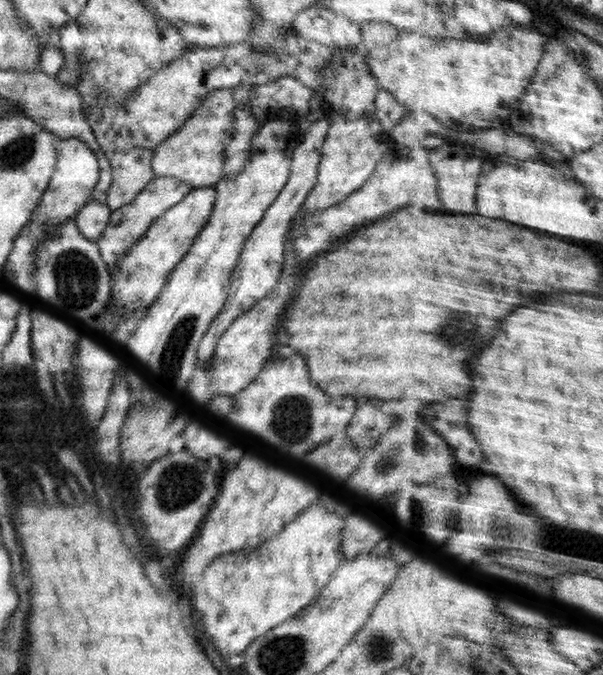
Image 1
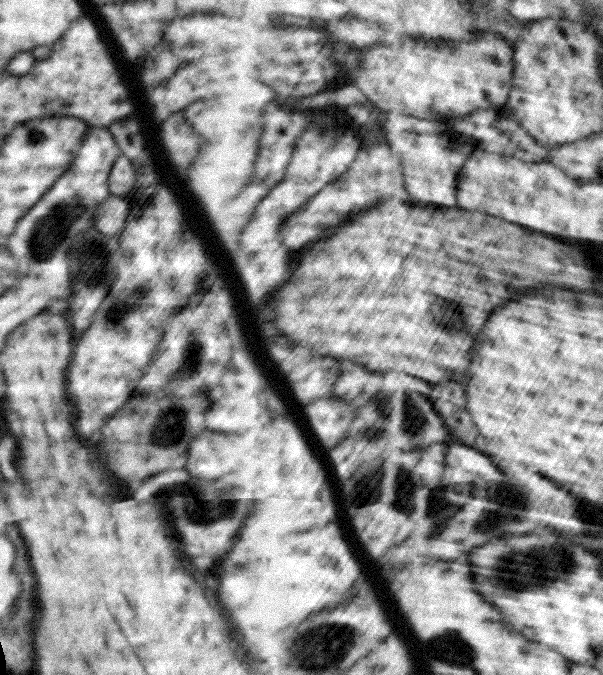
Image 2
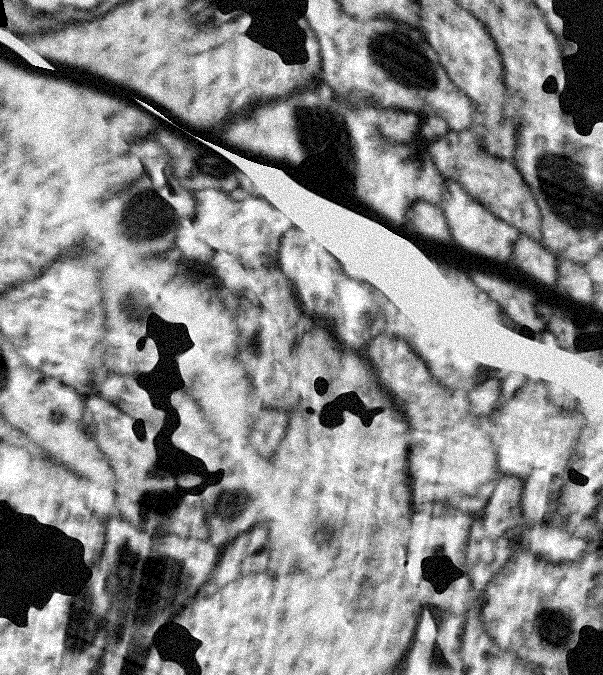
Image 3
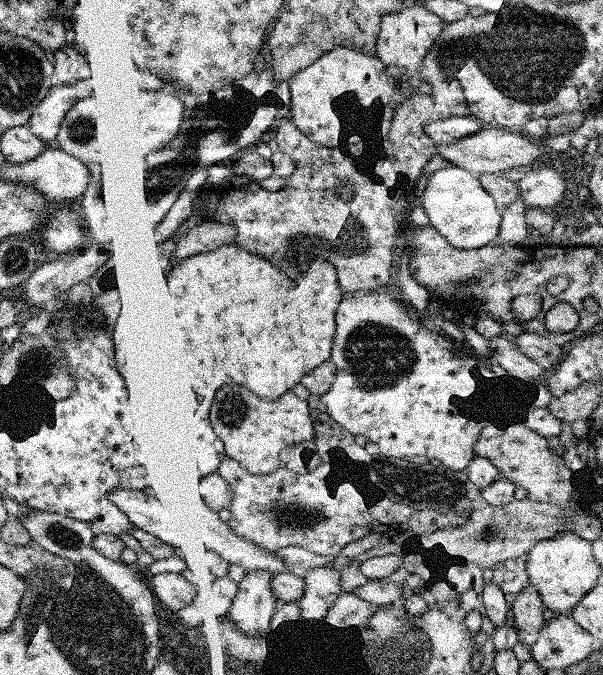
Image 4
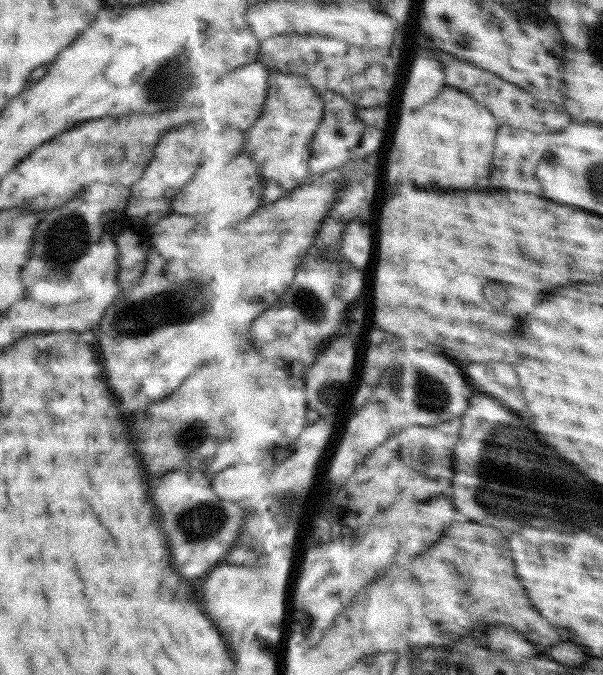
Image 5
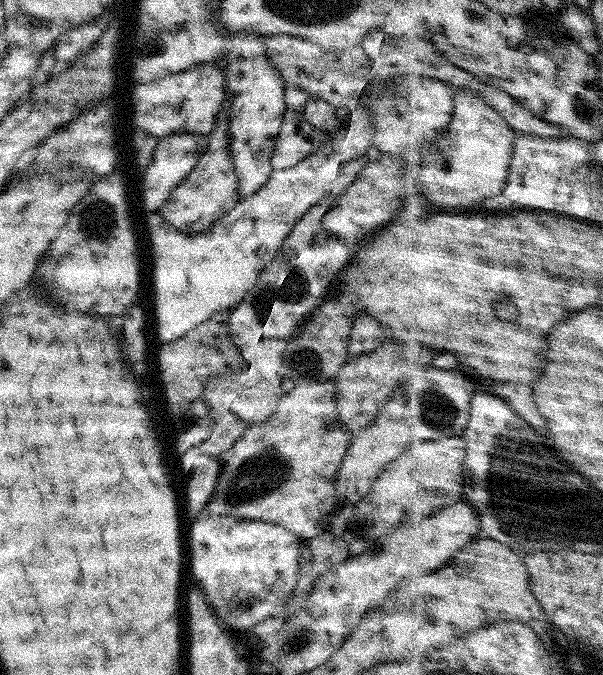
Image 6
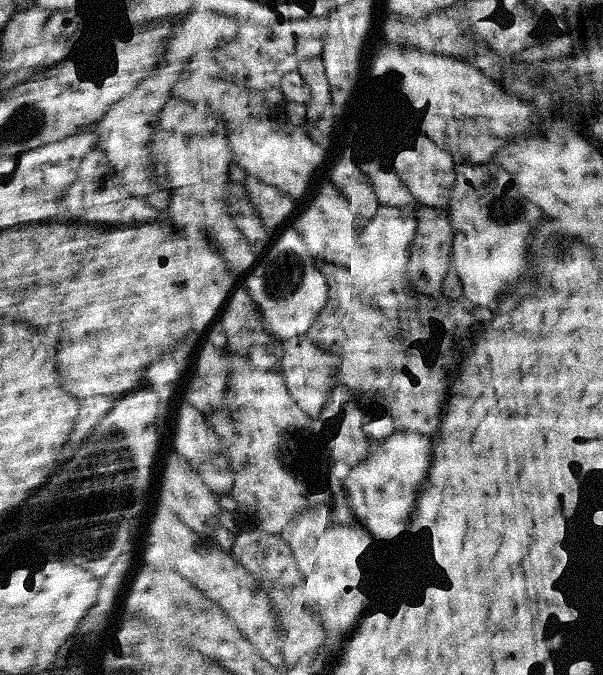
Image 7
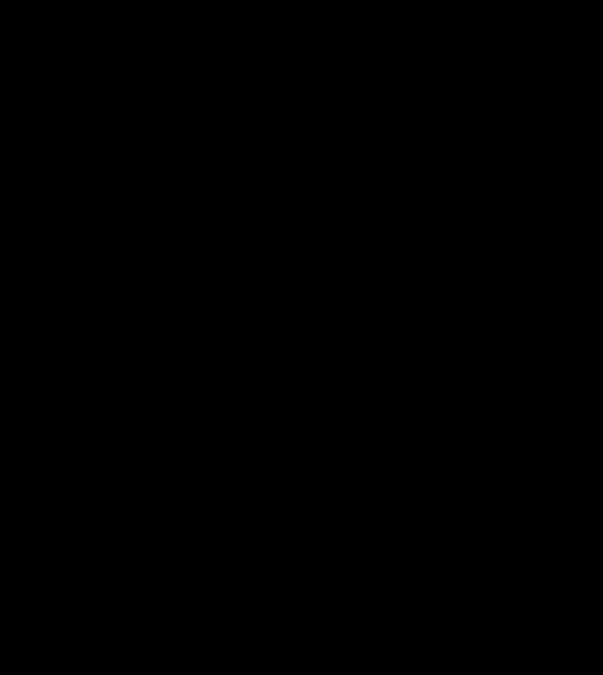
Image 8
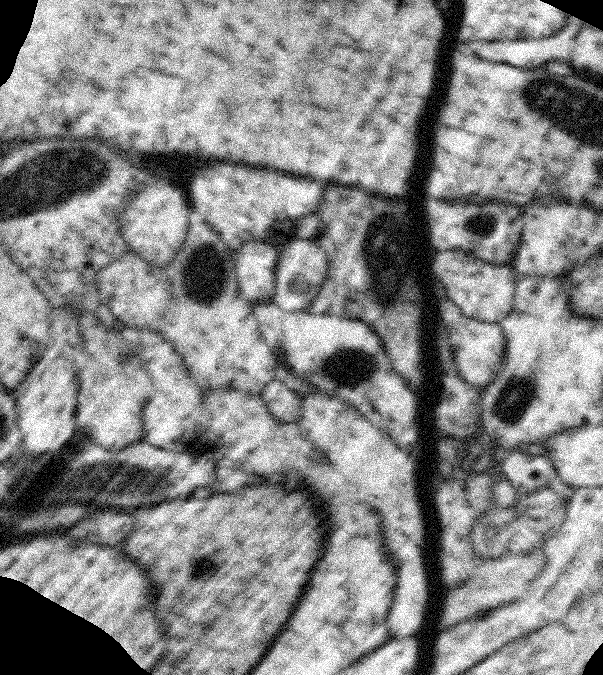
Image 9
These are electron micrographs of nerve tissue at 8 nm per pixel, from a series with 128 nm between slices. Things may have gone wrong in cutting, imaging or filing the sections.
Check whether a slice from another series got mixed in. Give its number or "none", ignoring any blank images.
4

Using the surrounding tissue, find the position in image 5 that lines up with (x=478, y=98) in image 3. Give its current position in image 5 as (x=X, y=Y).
(x=88, y=169)

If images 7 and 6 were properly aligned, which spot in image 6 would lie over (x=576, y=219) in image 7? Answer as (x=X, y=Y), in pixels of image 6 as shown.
(x=35, y=225)

